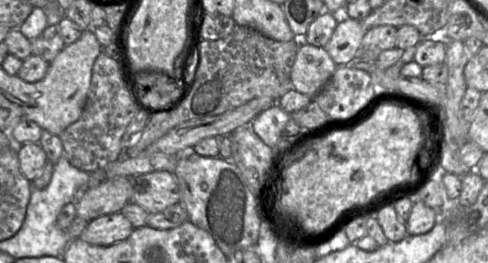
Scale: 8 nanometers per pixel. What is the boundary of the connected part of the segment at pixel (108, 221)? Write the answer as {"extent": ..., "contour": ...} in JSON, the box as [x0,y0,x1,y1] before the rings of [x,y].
{"extent":[79,212,133,246],"contour":[[[117,212],[89,221],[79,238],[92,245],[110,246],[127,239],[133,230],[132,223]]]}

